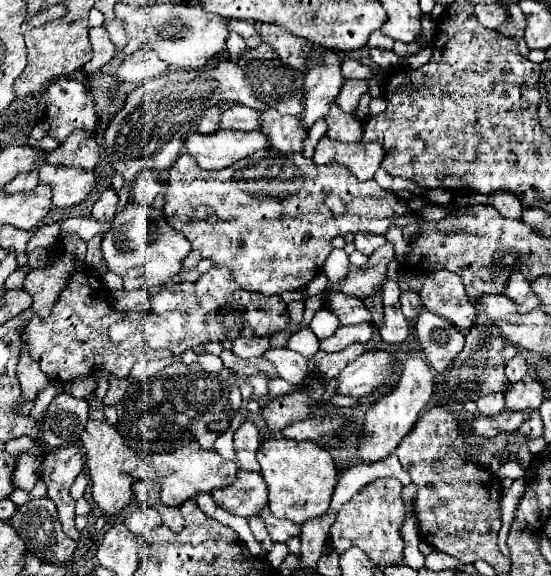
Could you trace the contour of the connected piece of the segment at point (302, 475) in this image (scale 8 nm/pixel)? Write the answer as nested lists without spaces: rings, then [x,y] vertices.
[[[269,439],[257,451],[257,461],[269,489],[269,509],[277,519],[305,523],[329,509],[331,495],[337,483],[337,469],[331,453],[313,441]]]

